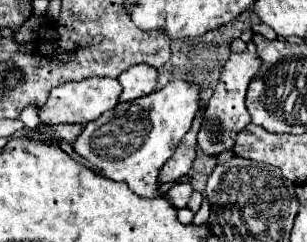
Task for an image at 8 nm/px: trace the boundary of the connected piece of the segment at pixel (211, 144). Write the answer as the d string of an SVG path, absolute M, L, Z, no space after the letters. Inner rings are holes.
M250 52L232 54L228 58L228 62L224 64L224 70L220 74L218 86L216 86L212 98L204 106L202 128L198 132L198 146L200 146L200 150L204 154L216 156L216 154L220 154L224 150L230 150L230 146L234 146L234 142L236 142L236 134L252 124L250 114L248 114L246 106L244 106L244 96L246 96L248 82L256 76L260 64L262 64L260 58L256 54L250 54Z

